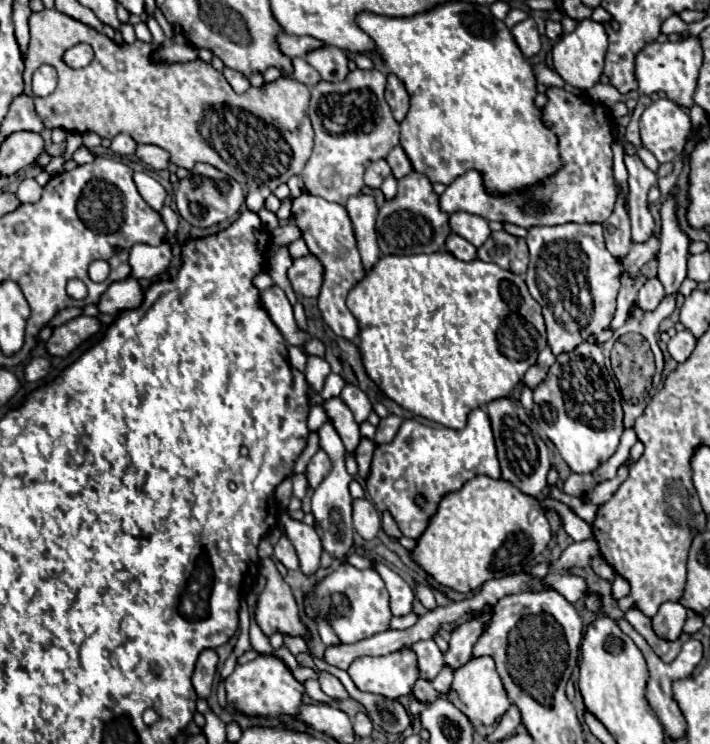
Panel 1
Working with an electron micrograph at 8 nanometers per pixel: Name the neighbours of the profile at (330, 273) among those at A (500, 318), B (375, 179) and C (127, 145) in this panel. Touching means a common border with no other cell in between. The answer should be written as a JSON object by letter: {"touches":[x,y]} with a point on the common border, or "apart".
{"A":{"touches":[351,311]},"B":"apart","C":"apart"}

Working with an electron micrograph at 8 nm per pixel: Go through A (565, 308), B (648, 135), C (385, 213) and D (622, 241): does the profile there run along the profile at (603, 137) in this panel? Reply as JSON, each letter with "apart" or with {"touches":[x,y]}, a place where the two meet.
{"A":{"touches":[565,222]},"B":"apart","C":{"touches":[439,207]},"D":{"touches":[613,206]}}

